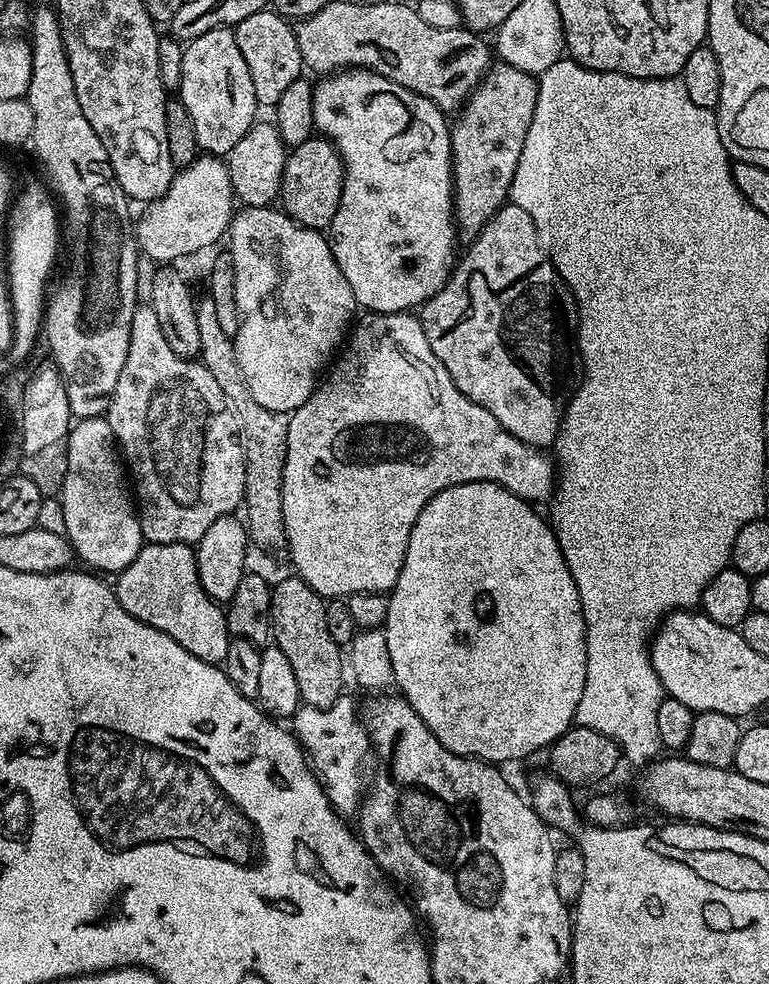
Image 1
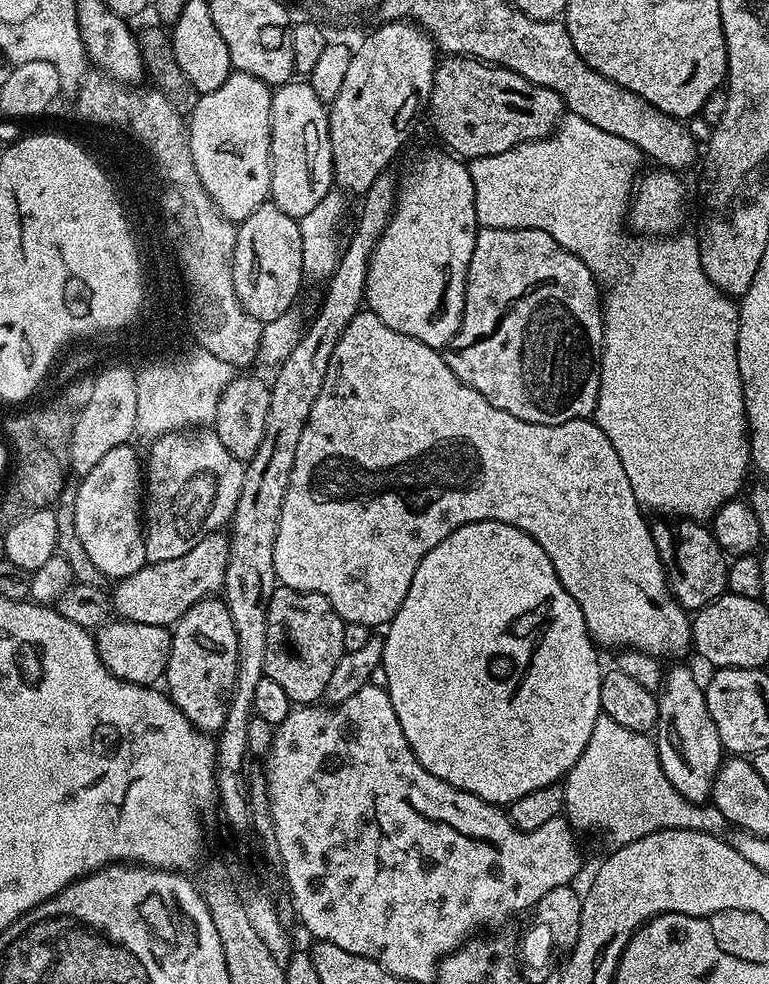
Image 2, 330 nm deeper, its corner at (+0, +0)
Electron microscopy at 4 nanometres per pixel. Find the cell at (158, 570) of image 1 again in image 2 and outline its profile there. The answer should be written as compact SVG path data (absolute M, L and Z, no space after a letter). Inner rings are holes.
M112 618L95 629L94 639L98 658L119 680L131 684L152 686L163 677L168 668L170 646L172 645L171 631L165 626L150 626L139 624L133 620Z

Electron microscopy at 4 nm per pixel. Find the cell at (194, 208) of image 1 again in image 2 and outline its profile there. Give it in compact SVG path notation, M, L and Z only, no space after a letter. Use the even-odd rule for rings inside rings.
M232 71L218 90L197 99L188 125L190 154L198 178L227 220L250 218L270 196L270 102L273 89L245 72Z

